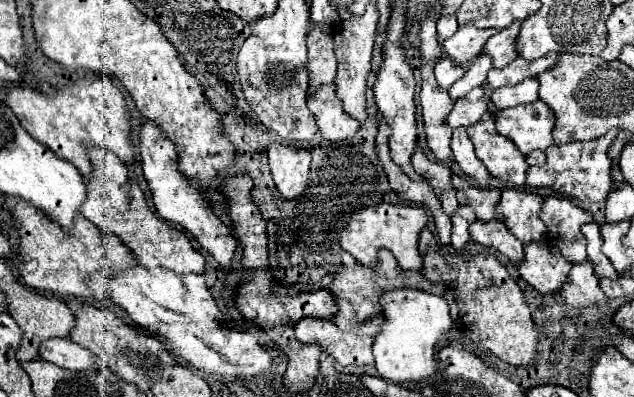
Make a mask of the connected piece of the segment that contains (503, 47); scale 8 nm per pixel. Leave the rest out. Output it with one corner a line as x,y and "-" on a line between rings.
516,21
516,23
512,23
510,27
494,33
494,35
484,43
482,55
492,57
494,67
504,69
508,63
512,63
512,61
518,57
518,53
516,53
516,49
514,49
514,41
516,41
518,29
520,29
520,23

